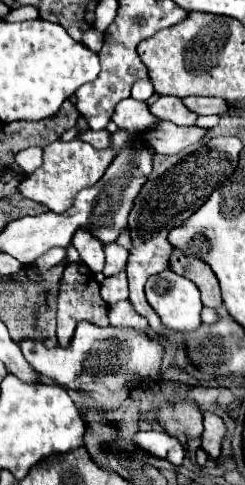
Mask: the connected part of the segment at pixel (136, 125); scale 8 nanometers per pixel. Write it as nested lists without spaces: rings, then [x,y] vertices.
[[[124,98],[116,104],[112,122],[130,132],[138,132],[138,130],[146,130],[148,126],[154,126],[158,122],[158,118],[152,118],[146,102],[138,102],[134,98]]]

